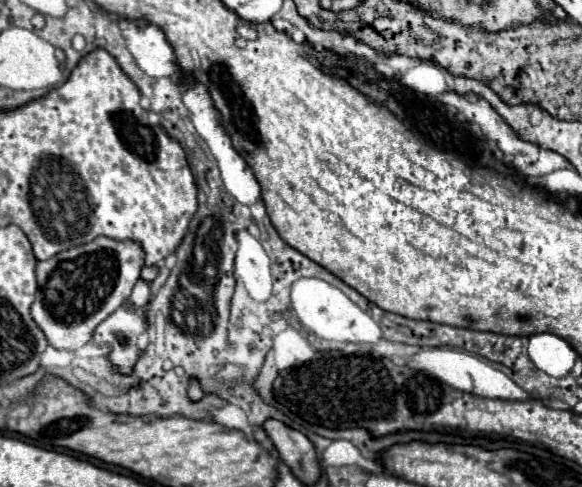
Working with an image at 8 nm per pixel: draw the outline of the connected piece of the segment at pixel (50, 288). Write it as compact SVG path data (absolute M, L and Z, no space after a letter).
M96 237L92 243L38 261L38 291L30 313L46 335L48 345L64 351L76 351L86 345L94 329L130 297L142 267L142 249L134 241L114 241L110 237Z

